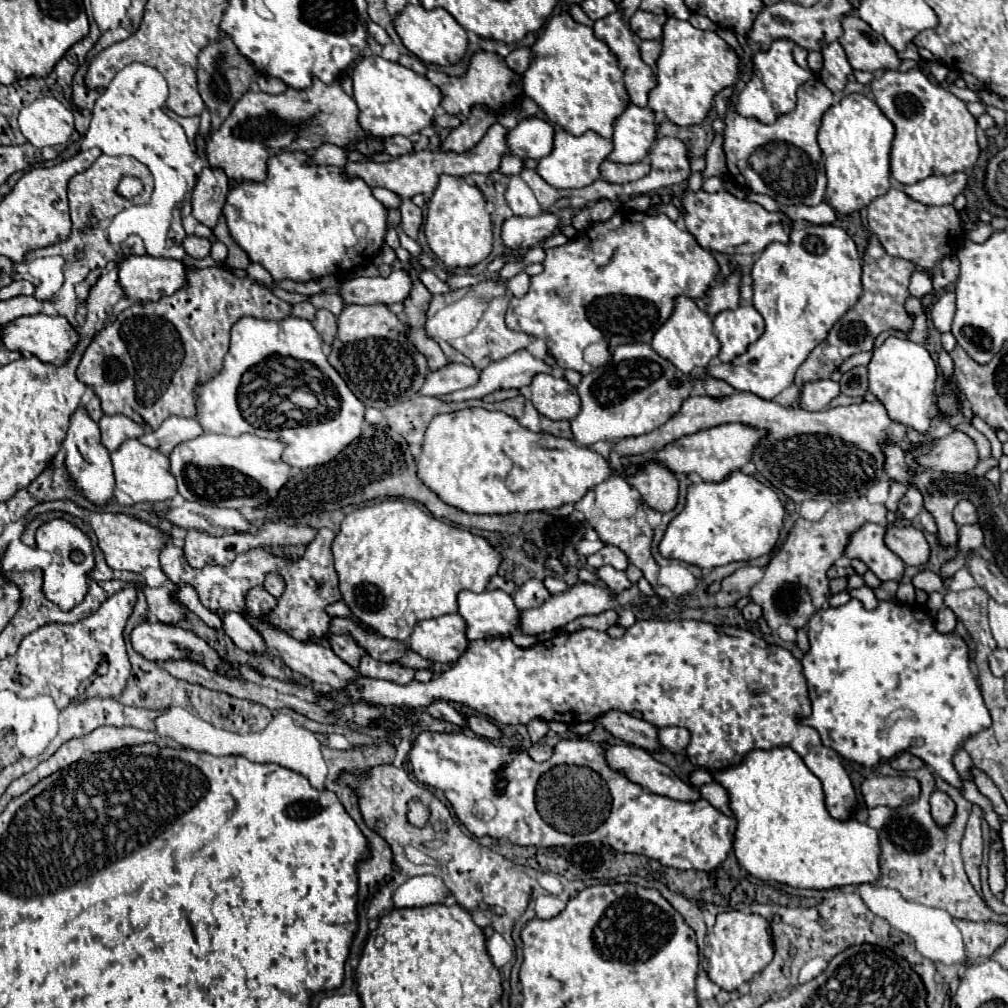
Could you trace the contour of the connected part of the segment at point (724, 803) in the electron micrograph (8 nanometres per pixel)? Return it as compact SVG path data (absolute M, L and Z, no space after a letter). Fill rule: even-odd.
M707 783L701 787L701 797L707 799L715 809L723 811L727 817L733 817L731 805L729 805L729 793L723 785L719 783Z

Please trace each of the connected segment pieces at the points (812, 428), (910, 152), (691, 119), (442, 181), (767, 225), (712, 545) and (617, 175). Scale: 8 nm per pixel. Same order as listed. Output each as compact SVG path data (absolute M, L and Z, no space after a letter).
M735 391L733 395L725 395L719 399L709 395L685 399L679 413L665 425L639 437L621 439L615 445L615 451L617 455L653 453L679 437L693 435L701 429L723 423L743 423L753 429L765 431L753 451L757 473L797 503L807 499L827 499L831 503L839 503L843 499L865 495L871 483L883 477L881 443L887 439L903 441L907 431L905 425L893 423L887 417L887 411L879 401L853 403L847 407L833 407L811 413L795 407L783 407L777 401L767 401L753 393Z
M911 69L907 73L901 71L885 71L879 79L873 79L871 91L875 95L875 103L885 113L885 117L895 125L895 139L891 149L891 175L903 183L913 185L931 175L951 175L955 171L971 169L979 157L977 145L977 121L967 111L965 103L957 99L951 91L931 83L919 69Z
M669 17L663 25L661 45L663 49L653 69L655 87L649 91L649 107L655 113L665 113L675 125L697 125L707 117L713 97L737 81L739 59L717 33L695 29L689 21L679 21L673 17Z
M439 177L439 185L427 203L425 237L433 253L447 267L471 267L483 261L489 255L493 241L491 215L485 209L483 193L475 185L469 185L463 177Z
M723 189L713 195L705 191L697 193L687 191L683 197L683 207L685 207L683 219L687 231L691 231L697 243L705 249L709 247L711 251L737 255L737 253L761 253L773 241L779 241L783 245L789 243L789 231L793 223L785 213L781 211L771 213L763 209L759 203L747 203Z
M741 471L729 473L729 477L719 483L693 483L687 491L685 509L669 523L659 543L659 553L701 569L713 569L733 561L751 561L767 555L775 547L783 527L783 515L785 509L777 493Z
M603 161L601 165L601 173L607 181L611 183L627 183L627 181L635 181L635 179L641 179L649 173L649 163L645 161L637 161L637 163L629 163L629 165L623 165L623 163L613 163L613 161Z

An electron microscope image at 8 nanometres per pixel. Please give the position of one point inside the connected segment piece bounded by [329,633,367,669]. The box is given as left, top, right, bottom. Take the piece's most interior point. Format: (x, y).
(346, 647)

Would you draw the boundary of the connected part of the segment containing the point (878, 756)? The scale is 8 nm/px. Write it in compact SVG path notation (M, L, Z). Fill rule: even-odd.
M851 599L847 605L837 609L825 607L809 619L809 651L803 655L801 665L813 713L809 717L799 717L799 723L817 729L825 747L849 761L875 767L903 753L905 747L913 747L913 741L921 737L925 741L923 763L947 783L959 789L963 787L961 777L953 767L953 753L969 735L987 729L991 717L983 703L979 685L969 671L967 643L953 633L941 635L933 625L933 617L923 607L909 607L899 601L881 601L877 609L867 611L857 599ZM897 707L917 711L917 723L899 721L885 739L879 739L879 725Z

